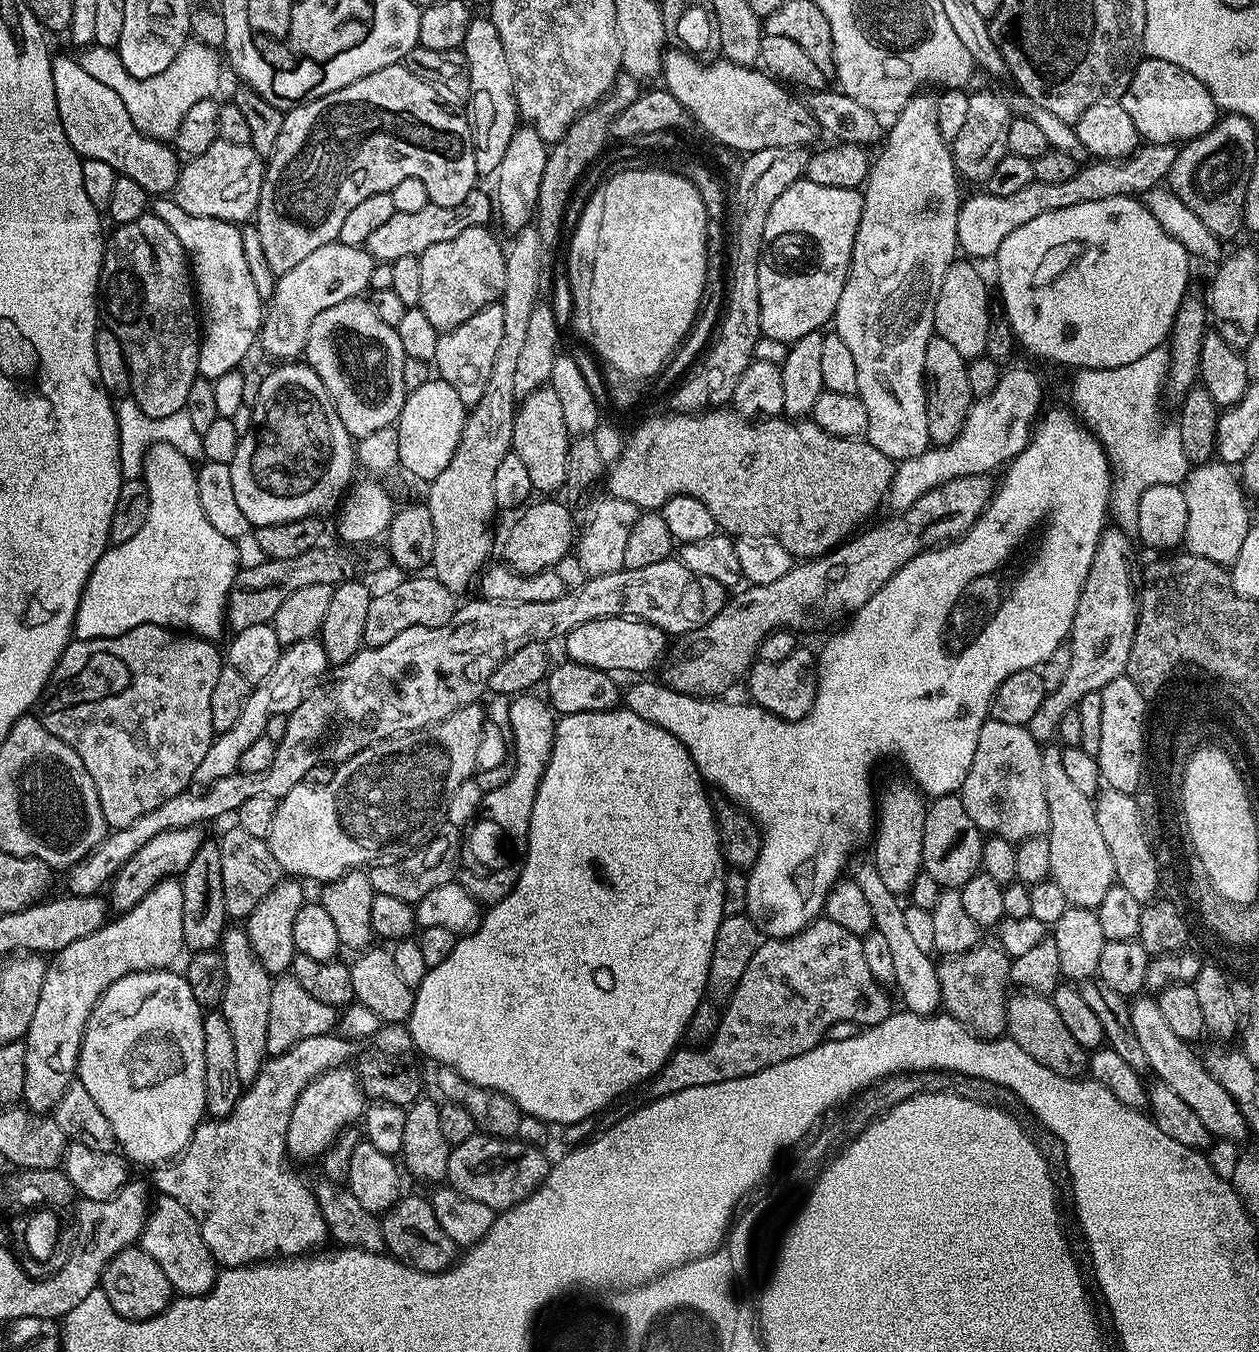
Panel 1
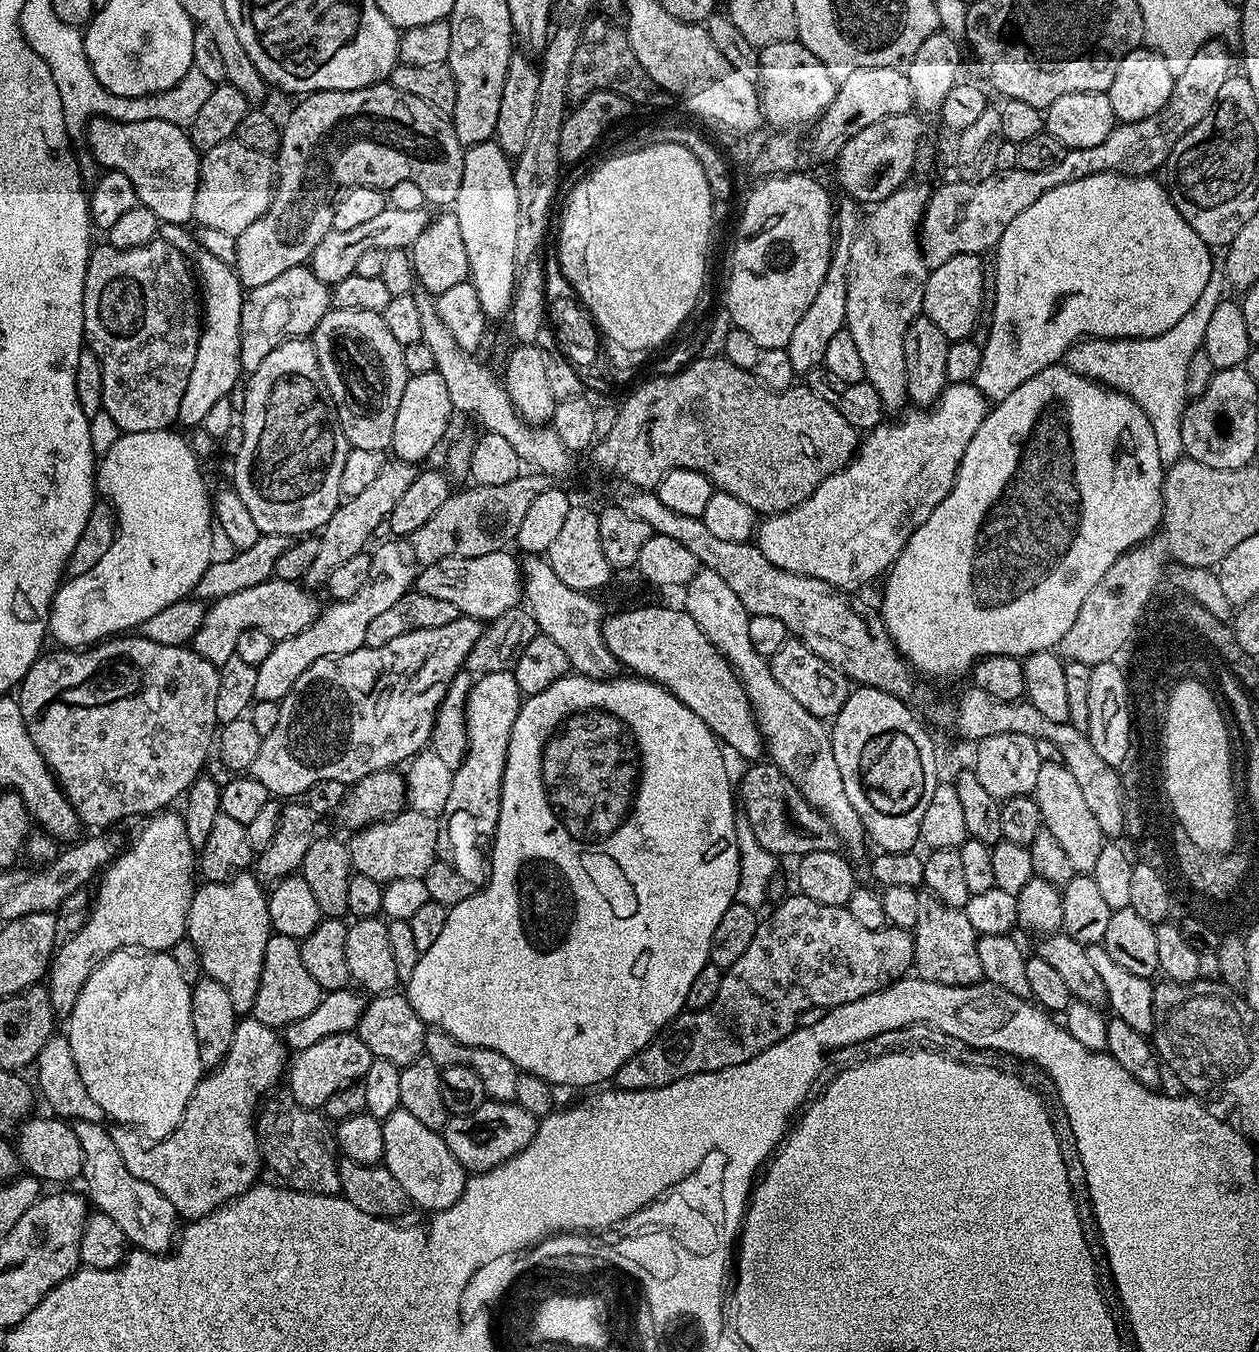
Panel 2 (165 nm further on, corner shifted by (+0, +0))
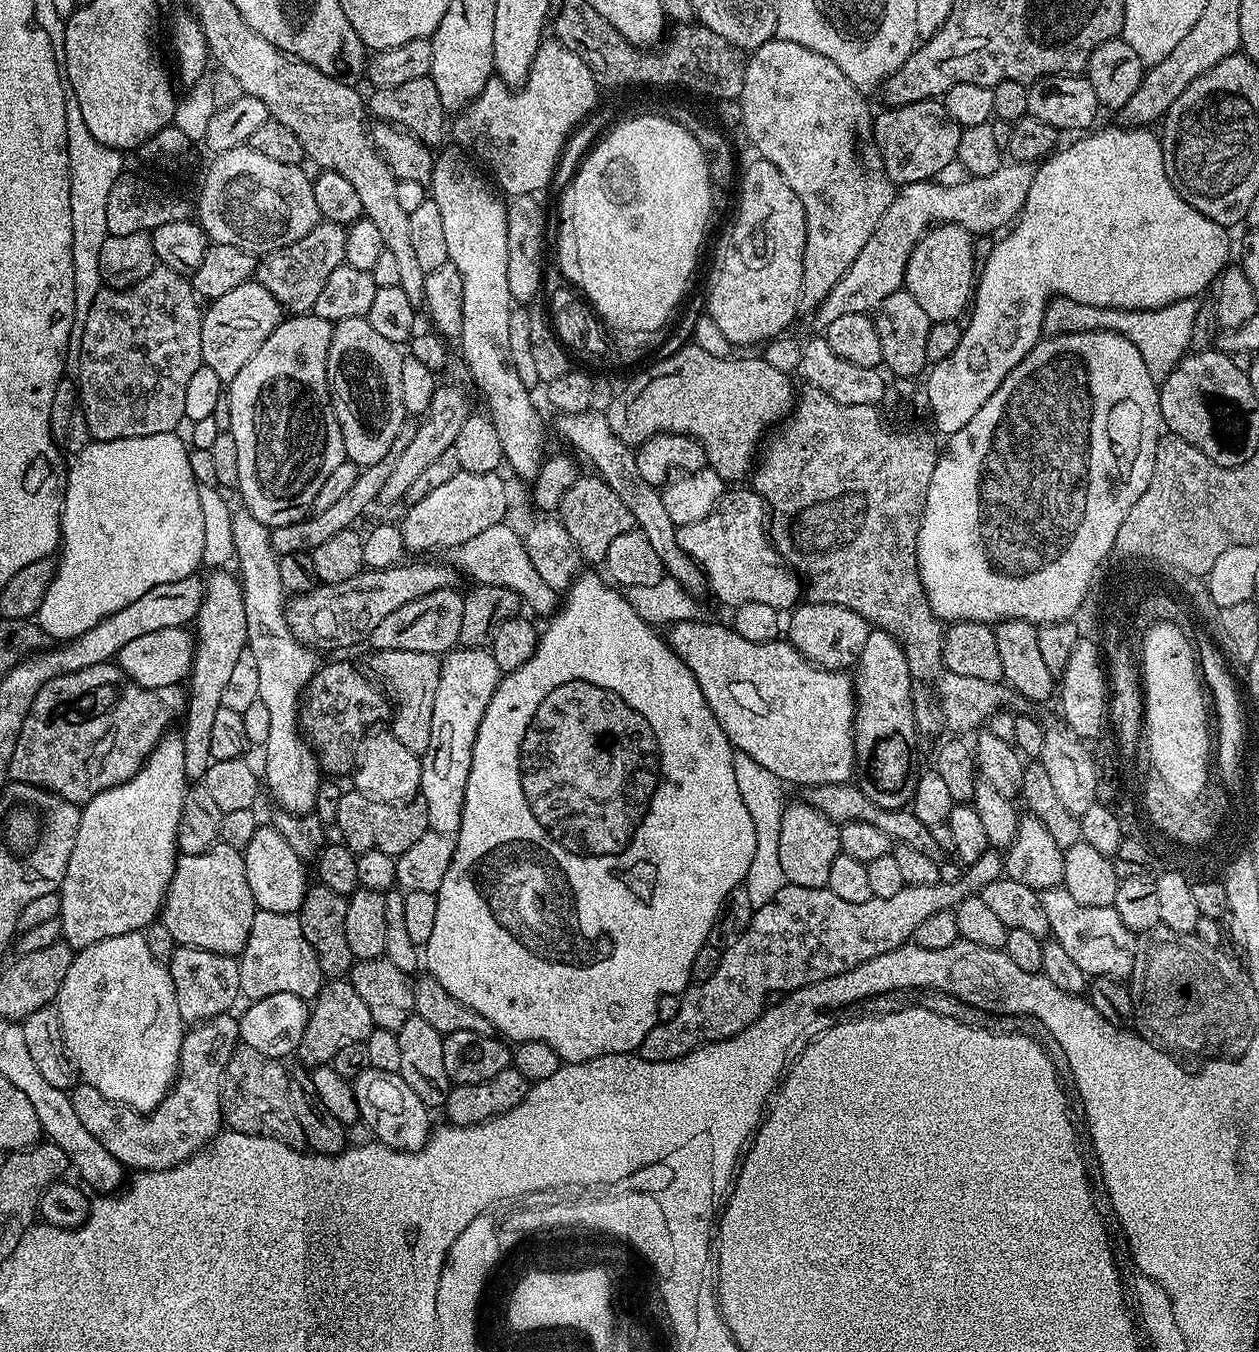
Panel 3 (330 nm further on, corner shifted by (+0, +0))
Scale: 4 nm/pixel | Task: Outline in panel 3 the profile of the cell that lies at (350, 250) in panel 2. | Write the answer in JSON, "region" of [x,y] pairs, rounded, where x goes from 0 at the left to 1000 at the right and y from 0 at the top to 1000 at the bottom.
{"region":[[[257,163],[251,166],[246,173],[237,176],[237,179],[212,187],[207,192],[210,193],[203,196],[202,206],[204,210],[211,212],[211,214],[214,214],[214,217],[218,217],[219,223],[225,225],[230,232],[245,232],[249,223],[253,223],[253,217],[256,212],[259,212],[259,206],[262,206],[263,200],[273,195],[274,188],[274,166]]]}

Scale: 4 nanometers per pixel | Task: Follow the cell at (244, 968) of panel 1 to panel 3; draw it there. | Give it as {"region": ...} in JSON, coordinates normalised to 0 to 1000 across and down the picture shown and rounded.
{"region":[[[172,623],[160,632],[144,632],[141,635],[133,661],[130,663],[129,683],[141,699],[190,708],[204,674],[202,661],[199,661],[195,652],[193,629]]]}

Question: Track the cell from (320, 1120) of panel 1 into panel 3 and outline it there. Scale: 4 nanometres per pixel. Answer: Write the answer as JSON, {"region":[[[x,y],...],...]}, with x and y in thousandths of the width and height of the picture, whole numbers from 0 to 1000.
{"region":[[[261,724],[247,743],[237,783],[242,788],[260,787],[269,782],[276,772],[280,772],[282,769],[292,770],[296,760],[294,747],[291,745],[291,741],[288,741],[284,732],[281,732],[281,729],[276,724]]]}

